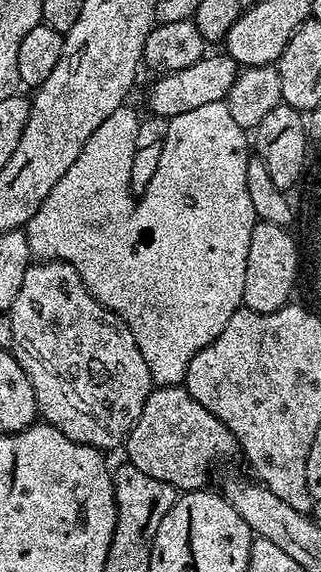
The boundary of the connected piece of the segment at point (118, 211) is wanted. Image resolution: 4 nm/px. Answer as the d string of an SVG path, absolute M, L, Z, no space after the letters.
M225 102L203 104L190 112L183 112L179 116L168 119L165 130L165 138L161 142L161 155L159 156L159 168L155 168L155 176L151 176L151 184L136 199L131 195L131 160L135 156L139 145L141 130L133 130L133 118L138 114L134 107L124 104L118 107L113 115L103 120L99 128L95 128L90 139L83 146L81 155L71 164L71 168L58 181L50 194L42 202L42 206L31 216L23 227L29 241L29 252L37 260L56 260L66 262L75 267L83 284L93 293L93 298L99 300L112 314L118 314L131 328L139 348L143 352L143 360L147 360L147 368L151 372L154 383L157 386L180 386L185 381L187 364L205 346L214 342L215 337L223 332L227 321L235 311L242 307L243 280L247 276L247 248L251 245L251 228L259 221L255 208L251 204L251 195L247 192L247 164L251 157L251 142L247 139L247 131L235 124L230 109Z

